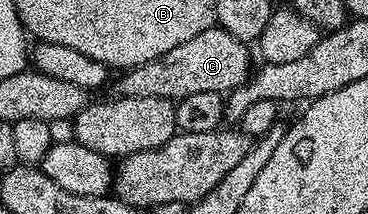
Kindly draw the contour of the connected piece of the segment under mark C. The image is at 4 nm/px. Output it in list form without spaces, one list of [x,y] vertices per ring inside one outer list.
[[[214,27],[187,39],[187,43],[179,43],[179,47],[167,51],[159,59],[124,70],[116,76],[119,78],[112,80],[111,93],[113,97],[152,97],[168,99],[173,103],[199,91],[228,95],[251,76],[249,49],[246,42],[235,39],[235,35],[226,29]]]

